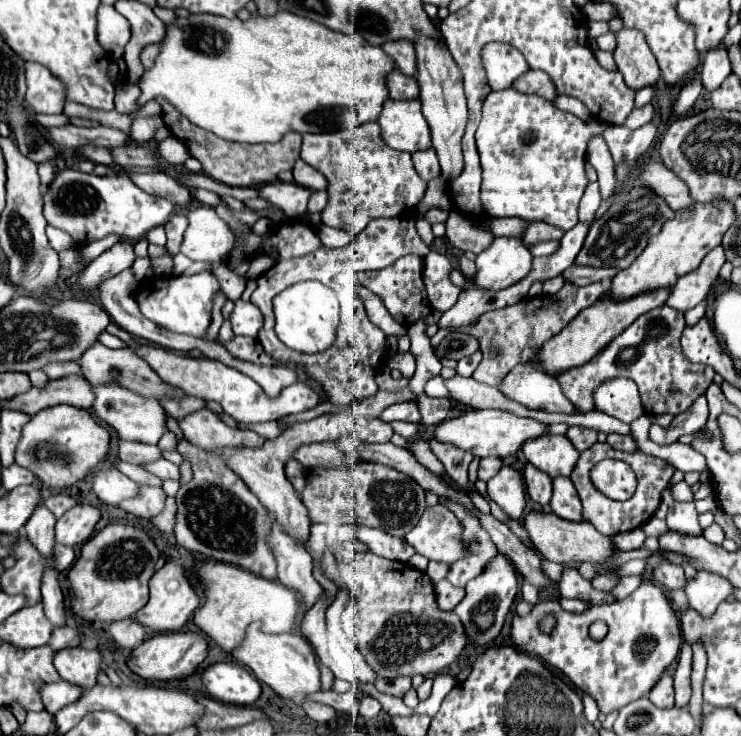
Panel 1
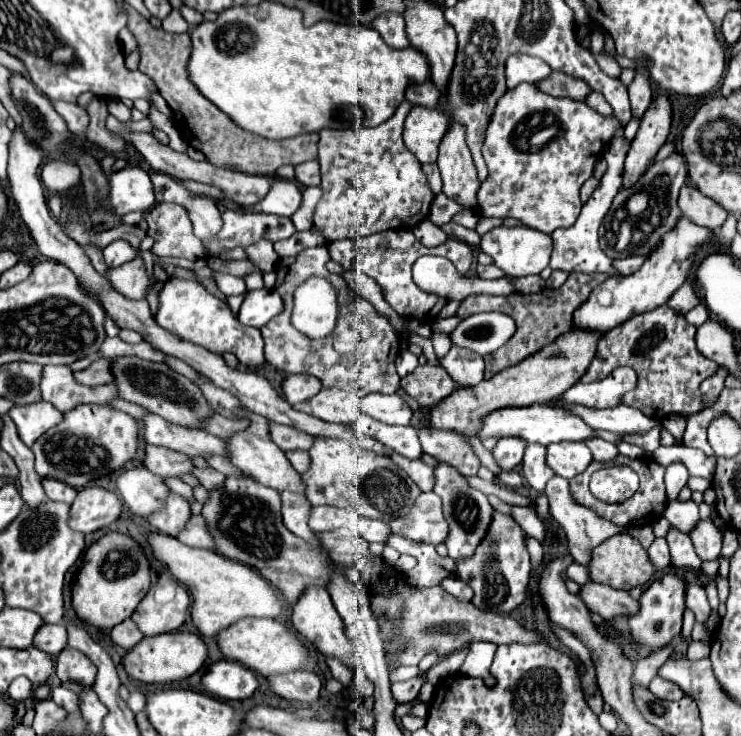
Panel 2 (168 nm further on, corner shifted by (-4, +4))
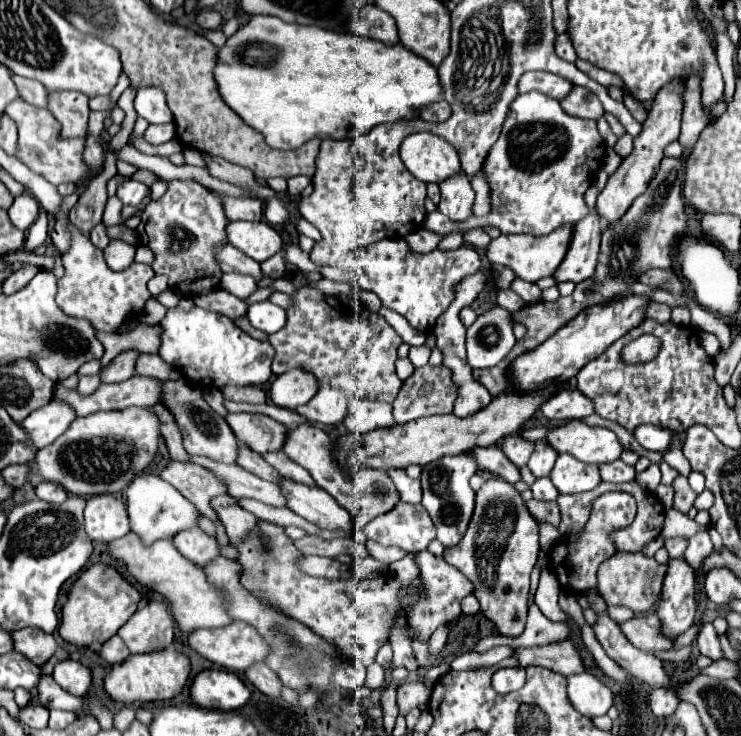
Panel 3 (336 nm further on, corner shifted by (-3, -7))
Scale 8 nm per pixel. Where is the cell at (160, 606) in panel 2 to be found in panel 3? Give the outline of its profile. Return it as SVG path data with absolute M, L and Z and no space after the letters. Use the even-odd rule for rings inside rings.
M150 600L118 630L132 654L148 654L172 646L174 618L162 600Z

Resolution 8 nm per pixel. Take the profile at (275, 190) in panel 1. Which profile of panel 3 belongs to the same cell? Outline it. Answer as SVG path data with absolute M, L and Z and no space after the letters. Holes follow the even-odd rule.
M220 194L224 202L224 210L228 220L250 220L258 222L262 220L262 202L260 200L250 200L250 198L232 198L226 194Z

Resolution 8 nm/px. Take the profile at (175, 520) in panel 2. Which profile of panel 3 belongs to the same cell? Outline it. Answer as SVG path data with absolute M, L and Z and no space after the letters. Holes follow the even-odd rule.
M192 528L186 532L180 532L172 538L172 544L178 548L178 552L188 558L194 564L200 564L202 568L210 564L210 560L220 556L218 544L214 538L208 538L200 528Z

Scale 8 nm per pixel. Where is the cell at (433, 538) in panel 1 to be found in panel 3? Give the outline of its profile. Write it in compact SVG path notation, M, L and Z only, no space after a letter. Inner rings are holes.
M396 504L390 512L376 516L362 530L368 540L382 546L398 546L406 552L426 550L432 538L436 538L436 528L428 512L420 504Z

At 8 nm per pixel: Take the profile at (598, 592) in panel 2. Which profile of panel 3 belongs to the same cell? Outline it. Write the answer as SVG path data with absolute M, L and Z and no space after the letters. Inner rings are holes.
M654 610L648 614L634 616L632 620L620 624L624 636L644 652L662 652L662 650L672 650L676 640L666 640L662 632L658 632L658 616Z

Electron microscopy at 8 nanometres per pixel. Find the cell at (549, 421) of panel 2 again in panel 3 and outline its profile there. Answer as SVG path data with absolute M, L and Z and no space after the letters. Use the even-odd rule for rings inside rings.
M580 420L550 430L546 440L558 452L572 454L574 458L586 464L614 462L624 450L624 446L612 430L602 426L588 426Z

